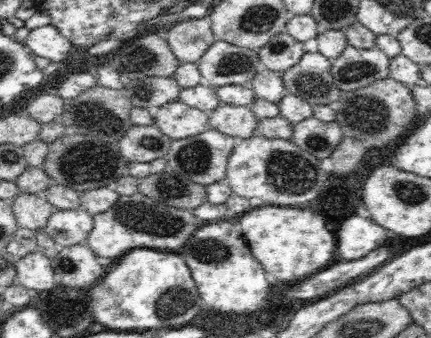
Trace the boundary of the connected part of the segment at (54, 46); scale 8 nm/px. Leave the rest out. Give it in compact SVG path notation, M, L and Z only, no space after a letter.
M51 24L31 29L23 43L33 56L48 58L50 62L61 62L76 50L74 44Z

